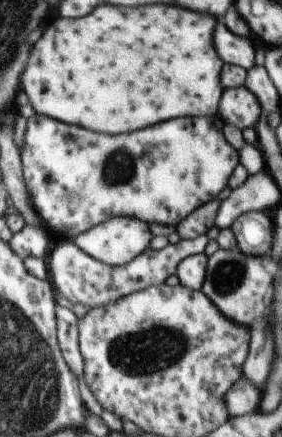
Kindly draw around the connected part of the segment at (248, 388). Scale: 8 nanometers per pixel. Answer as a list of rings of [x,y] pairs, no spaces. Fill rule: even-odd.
[[[242,376],[226,394],[230,417],[239,417],[259,410],[262,402],[262,386],[255,386]]]

